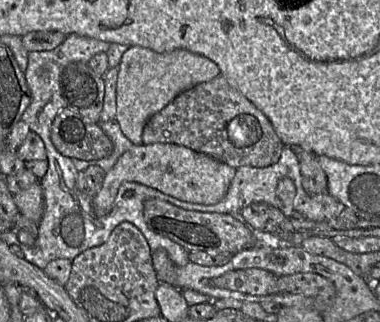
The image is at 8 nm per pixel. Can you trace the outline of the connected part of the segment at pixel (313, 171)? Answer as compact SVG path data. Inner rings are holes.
M291 147L300 163L302 186L309 196L328 193L327 176L315 154L300 147Z

